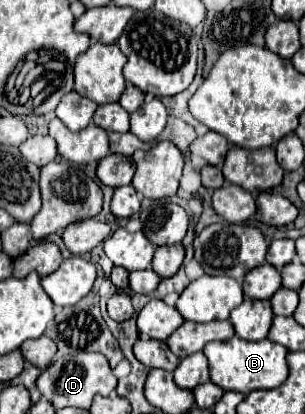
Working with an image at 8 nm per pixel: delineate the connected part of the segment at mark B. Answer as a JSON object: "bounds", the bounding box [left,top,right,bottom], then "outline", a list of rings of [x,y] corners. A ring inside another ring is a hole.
{"bounds":[203,336,287,394],"outline":[[[233,336],[225,342],[209,342],[203,348],[203,354],[209,360],[211,382],[221,386],[223,390],[249,394],[259,388],[277,388],[287,380],[287,348],[267,338],[261,342],[245,342],[239,336]]]}

